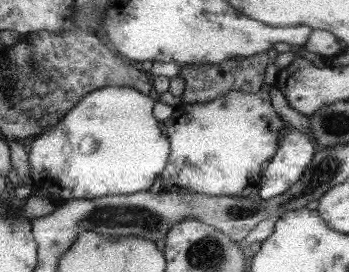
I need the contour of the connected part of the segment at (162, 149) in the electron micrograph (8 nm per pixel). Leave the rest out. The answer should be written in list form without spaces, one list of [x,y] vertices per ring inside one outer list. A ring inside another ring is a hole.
[[[107,86],[85,94],[59,122],[35,136],[27,151],[30,178],[52,201],[129,195],[151,187],[163,171],[170,143],[151,117],[153,99],[136,88]],[[91,137],[95,149],[81,153],[81,139]]]

